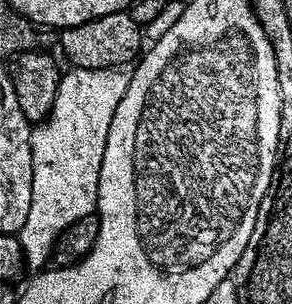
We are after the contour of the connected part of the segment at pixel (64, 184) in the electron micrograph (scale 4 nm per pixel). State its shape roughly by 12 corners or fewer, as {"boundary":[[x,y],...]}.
{"boundary":[[129,71],[61,73],[32,127],[30,213],[39,272],[68,226],[96,213],[110,120]]}

